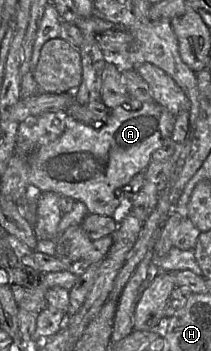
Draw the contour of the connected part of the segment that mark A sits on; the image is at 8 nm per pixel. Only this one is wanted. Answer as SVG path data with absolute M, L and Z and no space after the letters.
M130 97L123 104L109 110L107 121L100 128L94 128L92 125L88 125L79 121L70 121L68 127L57 139L40 147L29 155L27 160L28 183L29 185L36 187L41 192L54 192L63 196L71 197L75 201L80 201L86 205L88 212L91 214L111 217L121 205L124 205L125 197L122 194L123 187L130 182L132 177L134 177L137 173L143 172L148 167L151 162L153 152L162 146L166 138L171 137L174 128L175 118L176 116L172 115L165 107L161 106L155 101L141 102Z

